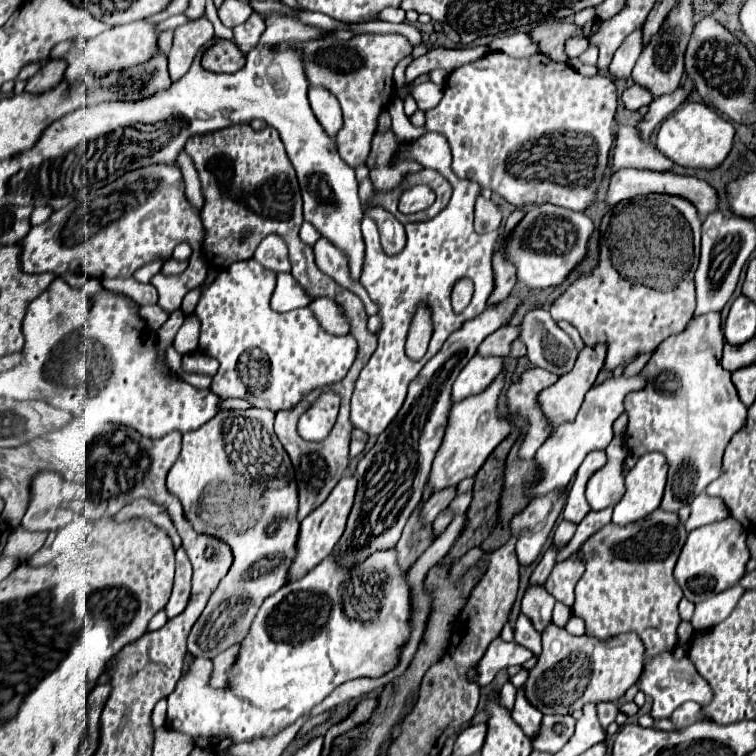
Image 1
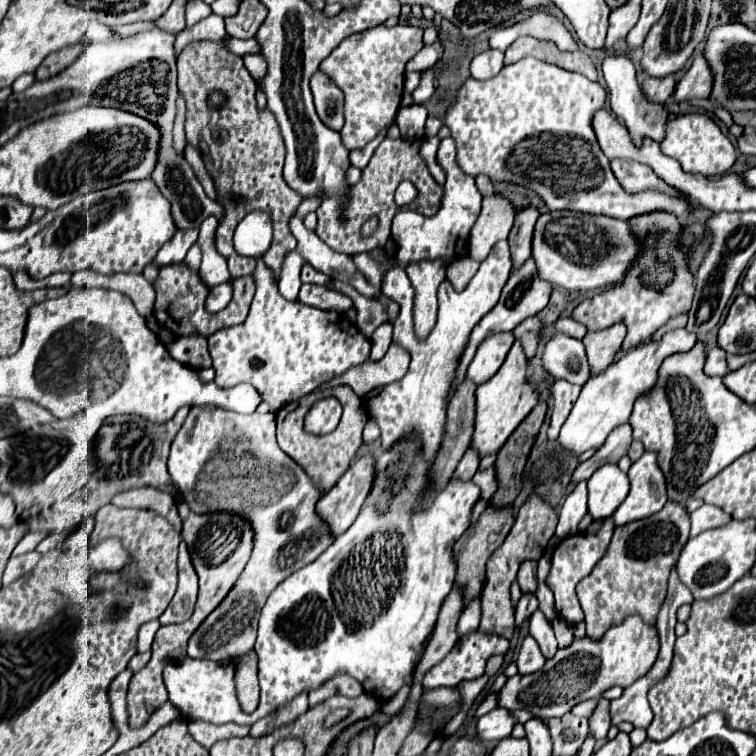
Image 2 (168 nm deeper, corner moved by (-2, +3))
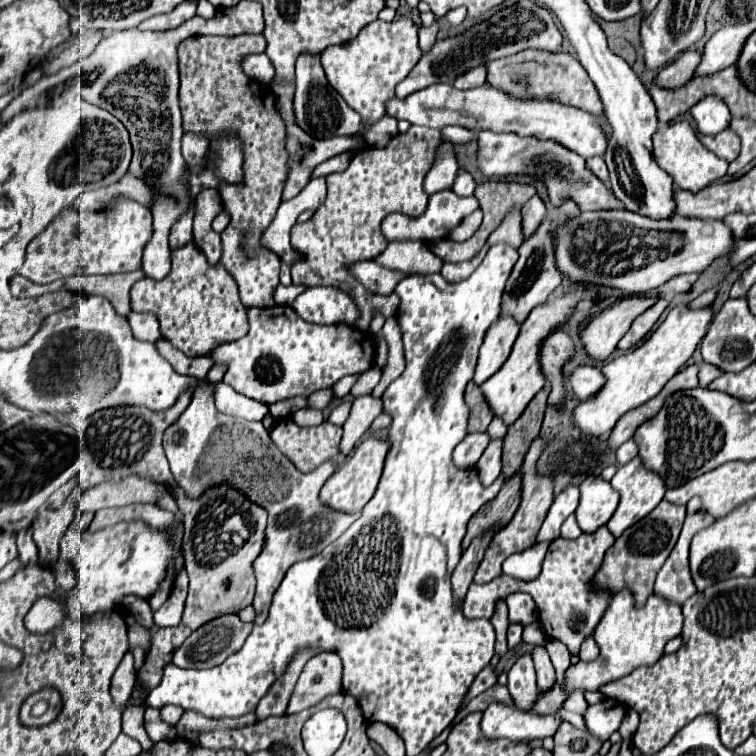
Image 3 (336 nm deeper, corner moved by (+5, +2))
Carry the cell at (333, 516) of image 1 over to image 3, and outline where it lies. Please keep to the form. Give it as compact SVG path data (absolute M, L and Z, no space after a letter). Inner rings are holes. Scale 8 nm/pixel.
M366 438L358 444L358 448L354 450L354 454L350 458L346 458L336 472L326 480L320 498L322 502L326 502L330 508L340 510L340 512L354 512L366 506L366 502L374 496L374 490L378 488L380 476L382 476L382 466L386 460L386 450L390 450L390 442L386 438Z

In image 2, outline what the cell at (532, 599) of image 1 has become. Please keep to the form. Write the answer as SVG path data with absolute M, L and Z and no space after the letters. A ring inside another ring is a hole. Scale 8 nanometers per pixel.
M539 609L529 617L529 633L535 637L535 641L539 643L539 649L543 651L545 657L555 655L557 639L553 635L553 627L551 627L549 619Z

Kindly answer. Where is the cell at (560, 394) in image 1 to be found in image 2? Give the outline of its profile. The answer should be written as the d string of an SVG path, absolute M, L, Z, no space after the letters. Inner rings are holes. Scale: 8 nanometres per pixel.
M617 323L617 325L609 327L609 329L587 333L583 337L583 345L585 345L585 351L587 351L591 377L603 373L613 363L617 351L621 349L625 333L627 333L625 325Z

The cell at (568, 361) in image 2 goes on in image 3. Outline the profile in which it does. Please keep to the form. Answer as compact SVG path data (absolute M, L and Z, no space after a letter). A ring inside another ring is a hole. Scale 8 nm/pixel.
M584 366L584 368L578 368L576 374L570 376L570 382L572 382L576 396L580 400L586 400L586 398L592 398L594 394L598 394L598 390L602 388L602 382L606 382L606 378L602 376L600 368Z

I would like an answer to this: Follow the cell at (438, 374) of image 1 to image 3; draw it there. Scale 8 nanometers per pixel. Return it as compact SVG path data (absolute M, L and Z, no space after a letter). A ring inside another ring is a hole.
M566 200L560 208L550 210L546 214L546 218L542 218L538 230L522 242L520 258L506 282L504 300L502 300L502 316L526 320L530 310L534 310L538 304L544 304L548 300L548 296L562 284L564 274L554 266L554 240L550 238L550 234L554 234L554 226L558 226L558 222L562 222L562 218L572 218L578 214L580 214L578 206L574 206L574 202L570 202L570 200Z

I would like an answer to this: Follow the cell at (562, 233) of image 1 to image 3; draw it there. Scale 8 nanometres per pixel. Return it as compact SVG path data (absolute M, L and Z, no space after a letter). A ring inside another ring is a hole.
M602 210L602 212L582 212L578 218L570 218L554 234L556 240L556 264L570 278L572 284L598 284L608 288L626 290L626 294L648 292L666 284L670 278L686 272L702 272L716 258L730 256L734 252L734 238L724 220L702 220L672 216L670 220L650 220L640 214L630 214L626 210Z

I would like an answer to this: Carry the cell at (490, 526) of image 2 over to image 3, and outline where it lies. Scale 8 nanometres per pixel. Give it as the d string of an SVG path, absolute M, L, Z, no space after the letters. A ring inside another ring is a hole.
M518 470L512 478L508 478L500 490L500 494L484 504L468 522L468 532L464 536L464 542L462 542L462 548L466 548L470 544L470 540L486 530L490 530L492 524L496 522L510 522L512 516L516 514L518 506L520 506L520 498L522 498L522 470Z

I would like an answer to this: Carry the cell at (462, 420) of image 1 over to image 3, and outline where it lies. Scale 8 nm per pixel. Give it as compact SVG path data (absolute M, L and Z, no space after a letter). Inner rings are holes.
M570 288L560 298L544 302L538 308L534 308L528 314L528 318L522 322L522 330L518 334L518 340L516 340L516 344L512 348L510 358L504 362L504 366L492 378L488 378L482 384L482 392L484 392L492 412L496 416L500 416L506 424L516 422L518 416L524 412L524 408L528 406L528 402L544 388L546 378L542 374L542 368L538 366L538 346L542 346L542 338L546 338L546 334L552 334L554 330L564 328L564 324L574 314L574 310L576 310L580 300L598 302L600 294L596 290L588 290L588 288Z

